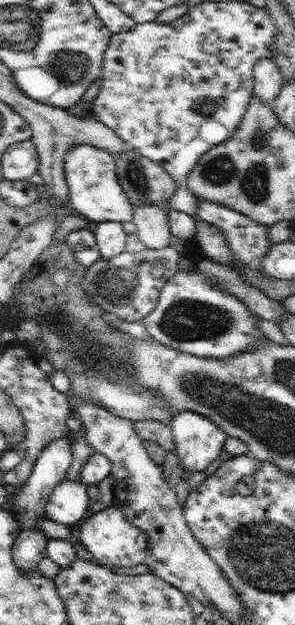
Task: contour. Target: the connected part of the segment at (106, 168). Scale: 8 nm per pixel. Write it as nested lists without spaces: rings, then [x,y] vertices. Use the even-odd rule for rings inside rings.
[[[78,144],[65,154],[63,170],[69,188],[68,202],[74,213],[87,218],[92,225],[100,221],[123,223],[133,220],[134,206],[118,180],[118,156],[109,153],[92,144]]]

